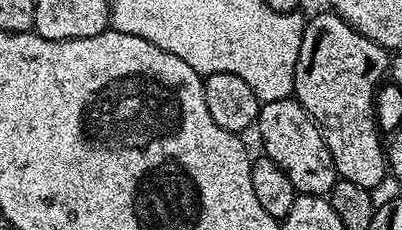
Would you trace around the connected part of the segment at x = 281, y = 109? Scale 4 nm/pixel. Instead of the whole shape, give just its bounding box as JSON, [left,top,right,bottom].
[258,97,337,197]

